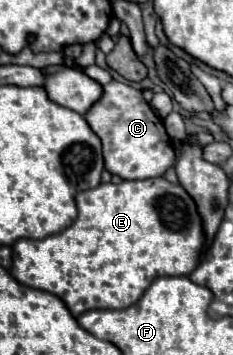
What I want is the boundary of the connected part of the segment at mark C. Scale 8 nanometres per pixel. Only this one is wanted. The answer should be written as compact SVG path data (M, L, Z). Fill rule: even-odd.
M108 82L102 88L102 96L100 100L84 114L88 126L92 128L92 132L102 140L102 156L104 156L104 168L110 174L118 174L124 180L138 180L138 178L156 178L156 176L164 176L166 168L170 168L174 164L174 148L170 142L170 136L166 134L166 128L162 124L162 120L150 110L148 102L144 100L142 92L130 84L124 82Z

